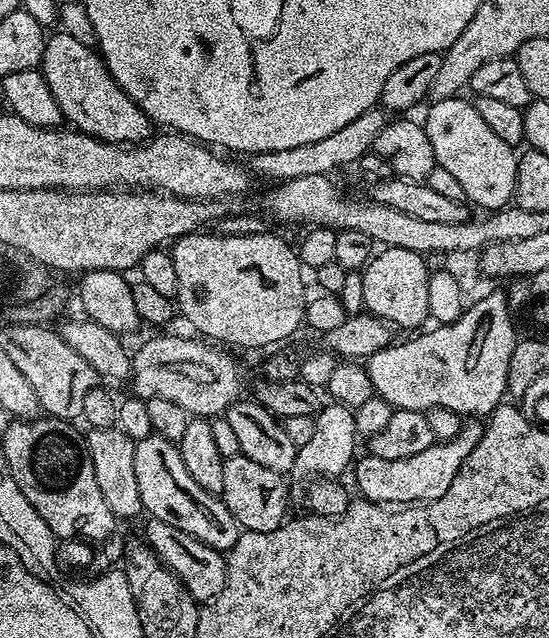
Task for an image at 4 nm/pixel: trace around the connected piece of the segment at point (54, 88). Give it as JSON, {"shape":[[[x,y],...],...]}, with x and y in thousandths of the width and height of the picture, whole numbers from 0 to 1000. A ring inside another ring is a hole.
{"shape":[[[93,52],[84,61],[73,108],[95,150],[102,150],[102,163],[109,163],[115,187],[133,202],[146,204],[153,210],[164,210],[184,223],[217,226],[257,226],[275,215],[277,193],[273,185],[222,143],[219,132],[211,132],[211,125],[197,113],[193,99],[186,96],[177,77],[144,69],[122,53]]]}

